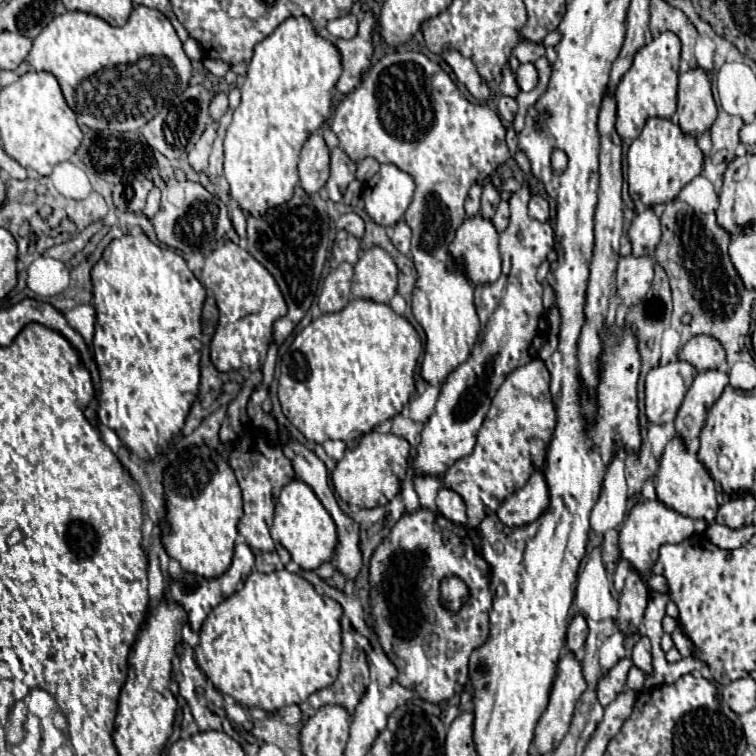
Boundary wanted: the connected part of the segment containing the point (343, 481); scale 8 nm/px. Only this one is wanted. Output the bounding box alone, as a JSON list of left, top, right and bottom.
[331,430,409,509]

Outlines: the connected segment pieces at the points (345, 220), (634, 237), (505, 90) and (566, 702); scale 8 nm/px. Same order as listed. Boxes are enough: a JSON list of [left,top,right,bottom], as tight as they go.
[[335,213,365,239],[629,207,661,255],[499,65,519,97],[535,649,587,755]]

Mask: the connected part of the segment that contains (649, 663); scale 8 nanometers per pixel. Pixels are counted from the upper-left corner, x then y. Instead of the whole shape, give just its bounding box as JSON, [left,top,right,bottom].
[633,637,653,675]

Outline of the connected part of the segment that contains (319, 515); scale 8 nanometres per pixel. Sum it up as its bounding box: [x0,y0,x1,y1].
[271,481,337,571]

